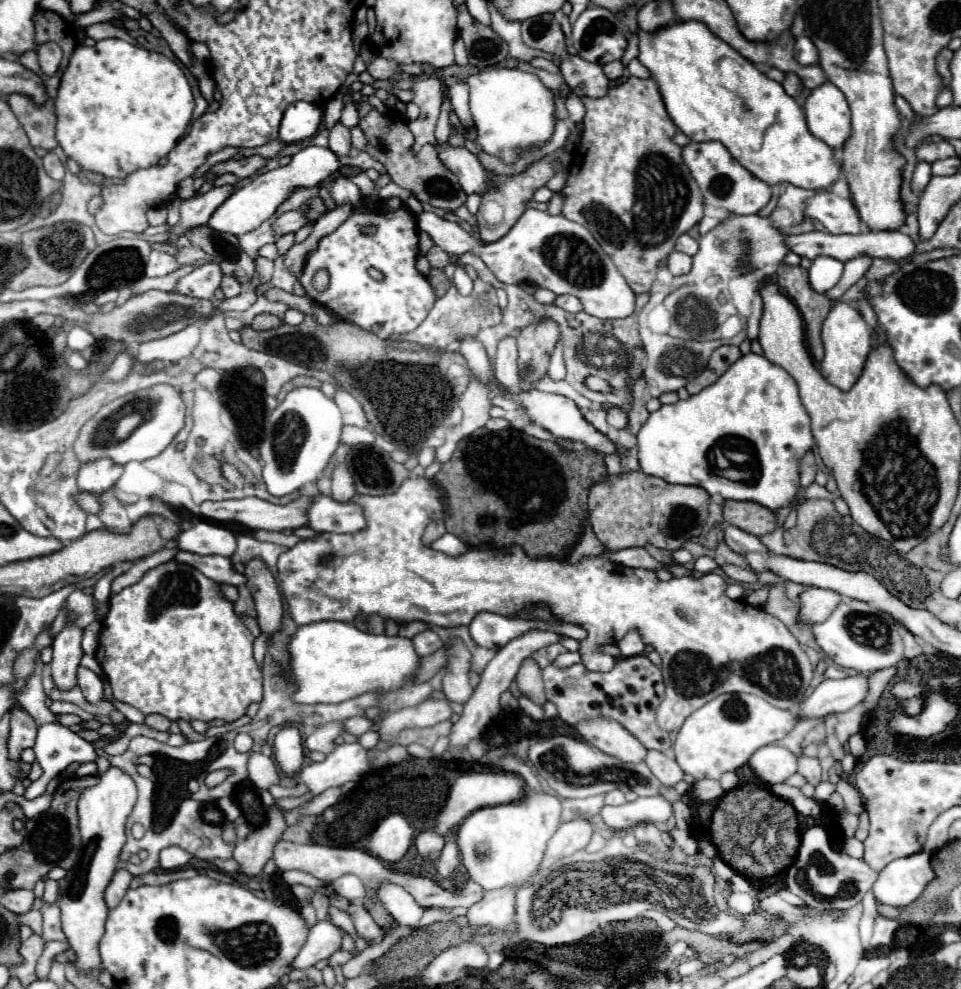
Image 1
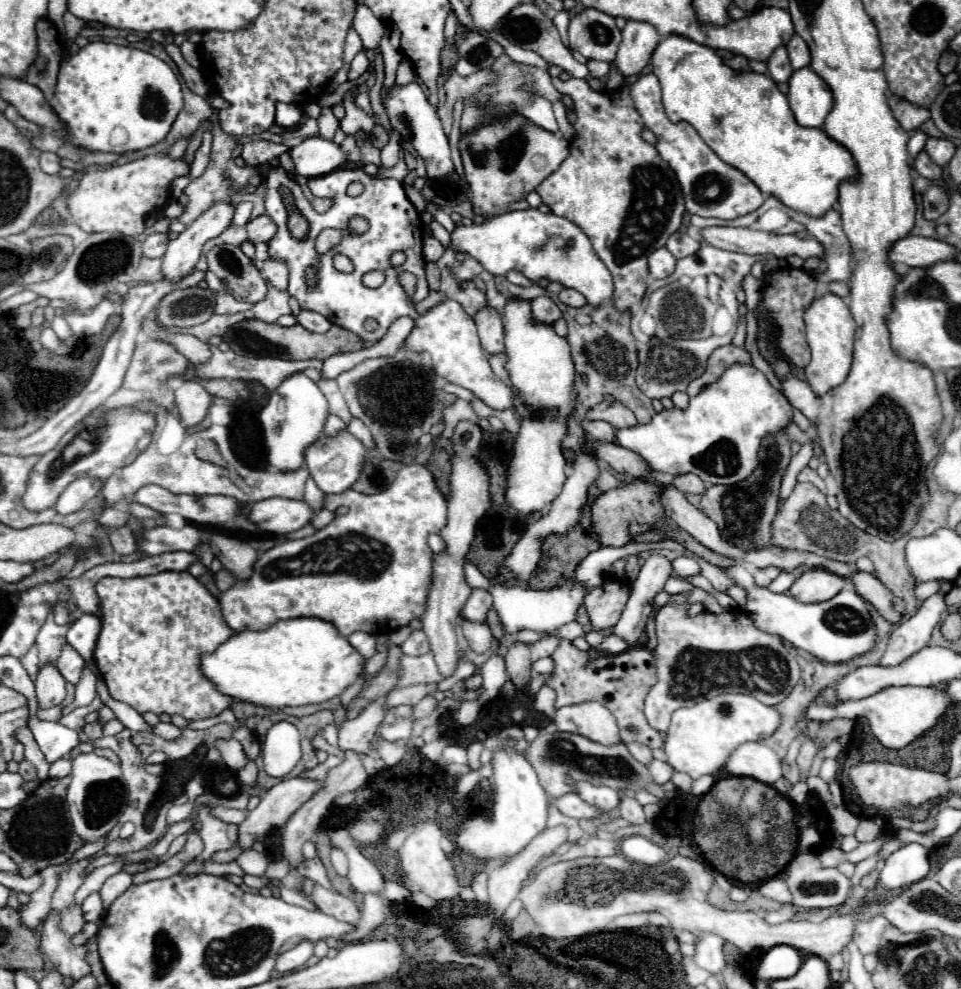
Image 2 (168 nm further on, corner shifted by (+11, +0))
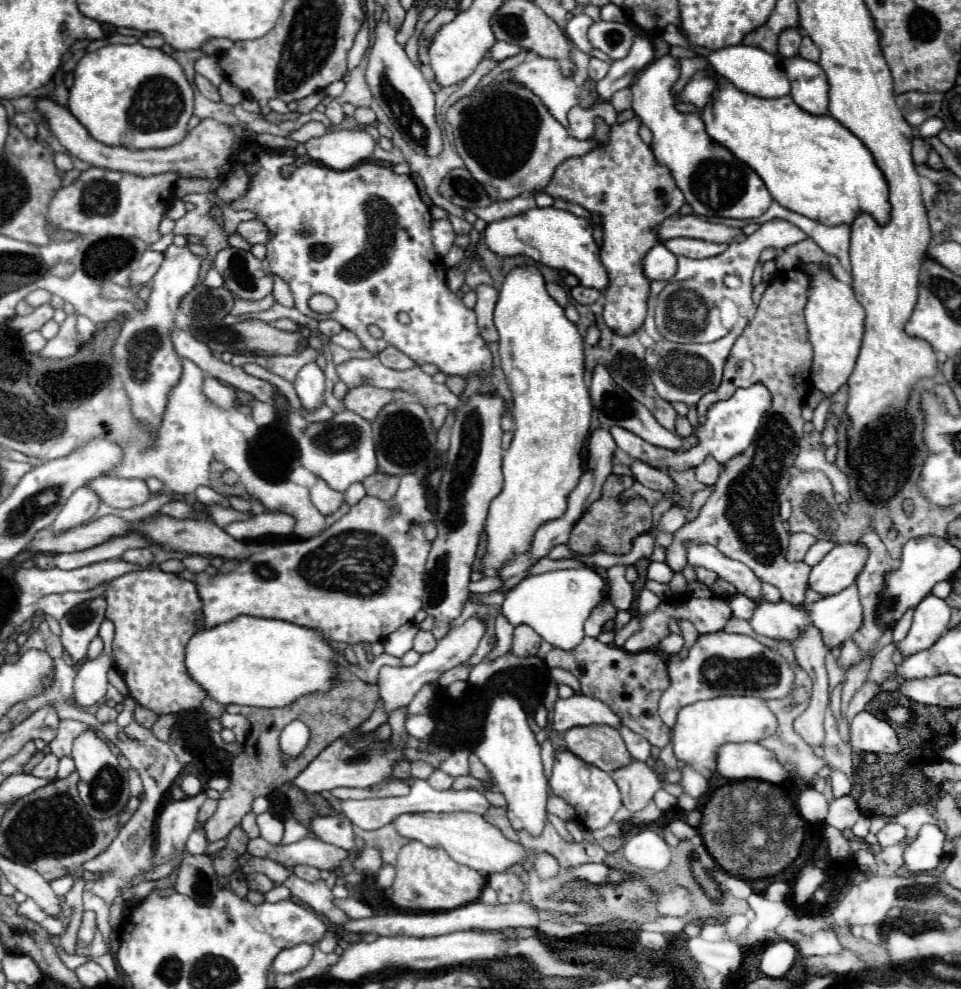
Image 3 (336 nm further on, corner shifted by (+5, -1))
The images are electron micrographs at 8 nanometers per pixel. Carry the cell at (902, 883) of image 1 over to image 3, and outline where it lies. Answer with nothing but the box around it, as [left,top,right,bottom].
[905,824,945,872]

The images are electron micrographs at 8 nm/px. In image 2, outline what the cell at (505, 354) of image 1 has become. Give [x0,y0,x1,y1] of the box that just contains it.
[475,307,505,355]

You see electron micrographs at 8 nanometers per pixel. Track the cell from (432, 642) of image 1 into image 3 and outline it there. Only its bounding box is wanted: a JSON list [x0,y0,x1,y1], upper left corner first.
[413,630,437,654]

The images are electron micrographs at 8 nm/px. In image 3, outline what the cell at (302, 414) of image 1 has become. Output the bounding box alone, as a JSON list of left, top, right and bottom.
[295,362,325,410]

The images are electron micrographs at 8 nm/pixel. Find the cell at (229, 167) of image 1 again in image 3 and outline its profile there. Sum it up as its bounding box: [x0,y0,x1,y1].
[291,122,327,142]

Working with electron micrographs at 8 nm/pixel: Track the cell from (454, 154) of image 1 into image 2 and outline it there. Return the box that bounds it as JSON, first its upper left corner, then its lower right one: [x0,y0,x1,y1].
[385,83,455,179]

